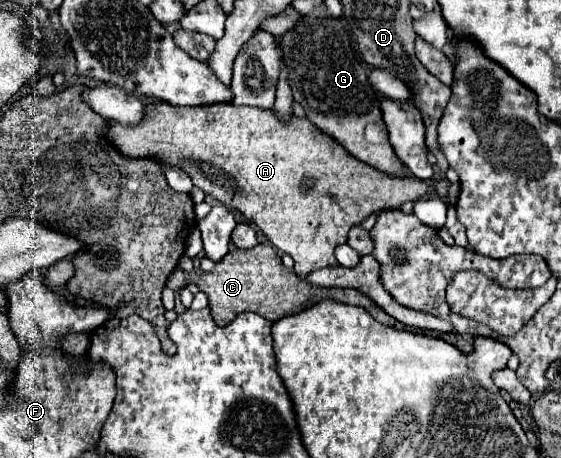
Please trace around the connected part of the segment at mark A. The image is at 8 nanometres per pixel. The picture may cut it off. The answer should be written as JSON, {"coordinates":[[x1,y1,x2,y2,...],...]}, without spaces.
{"coordinates":[[171,104,147,106,145,120,139,126,127,128,127,126,121,126,117,122,109,122,107,136,109,136,109,140,115,146,119,146,119,150,125,156,131,156,131,158,147,156,147,158,155,158,157,162,165,162,165,164,171,164,171,166,187,170,187,174,193,178,193,184,197,188,201,188,203,192,211,194,213,198,217,198,225,206,233,206,235,210,239,210,247,220,251,220,253,224,257,224,263,230,263,234,269,238,269,242,275,248,279,248,285,254,289,254,295,260,295,272,299,274,299,278,305,278,311,270,325,268,325,266,335,266,337,260,335,260,333,248,347,240,347,232,349,232,351,226,359,224,361,220,365,220,371,212,381,212,381,210,387,210,387,208,399,208,403,204,403,182,405,182,405,202,407,200,411,200,411,202,419,200,427,192,427,188,429,188,429,184,419,180,419,178,413,178,413,176,405,176,405,178,391,176,391,174,385,174,385,172,379,172,379,170,367,166,365,162,359,162,355,156,347,154,347,150,343,150,343,146,339,146,339,142,329,138,329,134,323,134,323,130,319,130,317,126,311,126,311,122,307,122,307,118,299,118,299,116,293,114,287,122,283,122,283,120,277,118,277,114,271,108,269,110,259,110,257,106,233,106,233,104,213,104,213,106,199,106,199,108,175,108]]}

